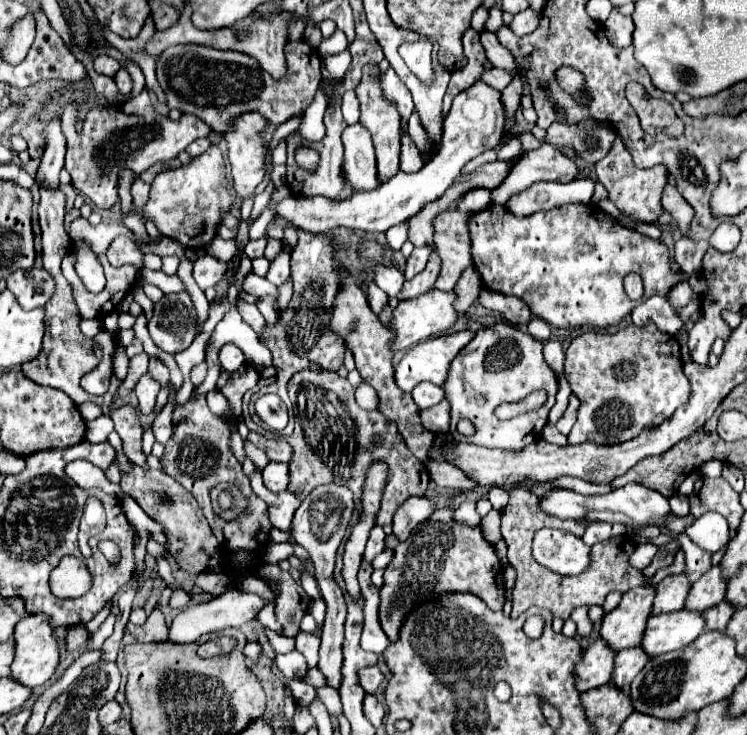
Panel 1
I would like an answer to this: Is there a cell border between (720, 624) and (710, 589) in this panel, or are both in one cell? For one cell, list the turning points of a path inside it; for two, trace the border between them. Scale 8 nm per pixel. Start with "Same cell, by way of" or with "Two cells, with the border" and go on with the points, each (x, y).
Two cells, with the border (702, 614), (703, 611), (706, 611), (711, 607), (715, 607), (715, 605), (719, 605), (721, 601), (725, 601)

